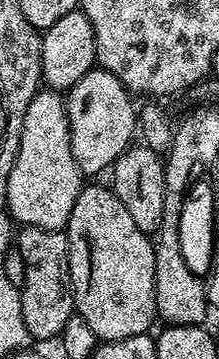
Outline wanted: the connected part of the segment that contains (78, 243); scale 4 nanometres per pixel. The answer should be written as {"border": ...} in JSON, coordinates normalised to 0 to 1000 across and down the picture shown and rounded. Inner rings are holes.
{"border":[[[388,515],[370,526],[356,557],[338,557],[338,591],[320,591],[320,613],[301,632],[301,649],[311,655],[311,755],[329,783],[329,838],[342,872],[365,875],[374,891],[393,891],[393,903],[411,903],[411,914],[429,922],[457,953],[575,947],[575,936],[630,936],[635,930],[680,928],[699,916],[689,911],[694,894],[717,894],[721,886],[712,872],[712,688],[699,666],[639,643],[630,624],[612,624],[612,610],[594,604],[594,591],[575,591],[575,568],[557,568],[548,549],[489,515]]]}

